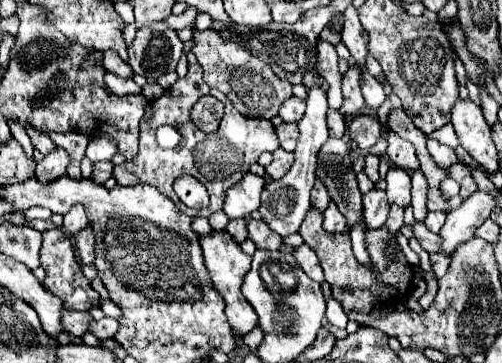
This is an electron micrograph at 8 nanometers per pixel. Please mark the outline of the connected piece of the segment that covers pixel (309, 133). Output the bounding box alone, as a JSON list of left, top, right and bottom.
[259,87,329,237]

